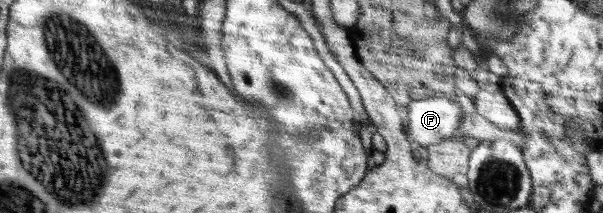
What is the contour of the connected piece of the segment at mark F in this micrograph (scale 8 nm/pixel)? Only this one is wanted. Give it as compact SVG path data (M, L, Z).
M445 94L416 99L409 103L407 109L409 128L405 137L420 150L449 138L462 121L460 104Z

